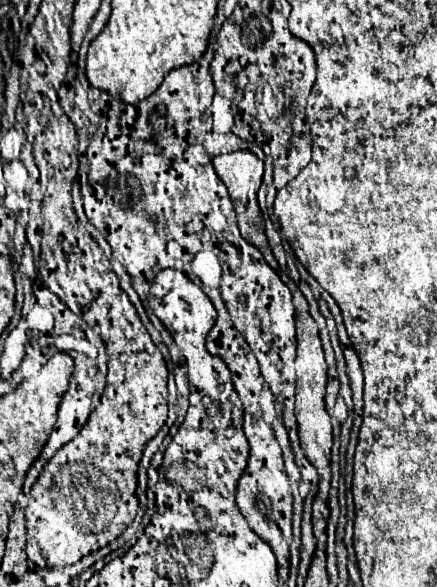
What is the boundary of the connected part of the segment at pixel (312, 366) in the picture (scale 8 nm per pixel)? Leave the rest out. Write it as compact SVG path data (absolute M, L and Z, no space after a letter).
M293 288L293 306L295 306L295 326L297 326L297 338L295 338L295 416L297 416L297 434L299 434L299 446L305 454L305 458L317 466L321 474L321 458L323 454L331 454L331 432L333 432L333 420L327 414L323 406L323 396L325 396L325 384L327 384L327 364L323 360L323 348L321 348L321 338L317 328L313 326L309 318L309 306L305 296Z

